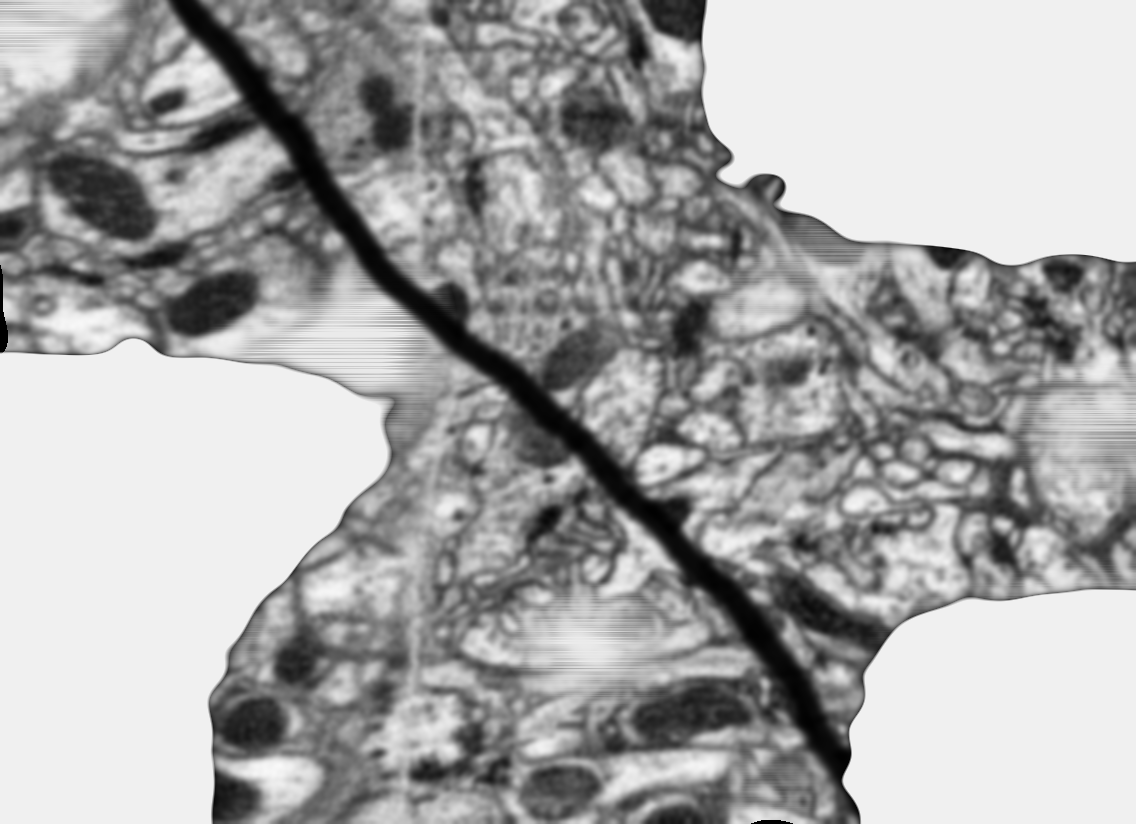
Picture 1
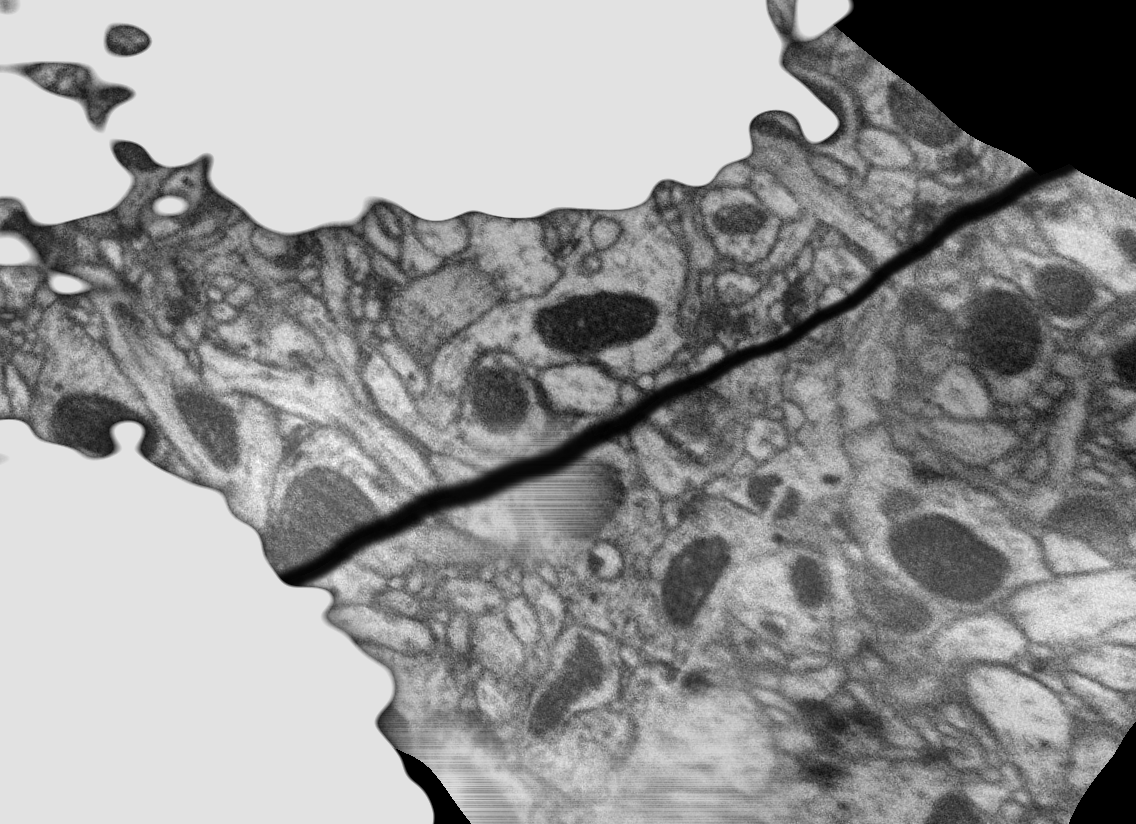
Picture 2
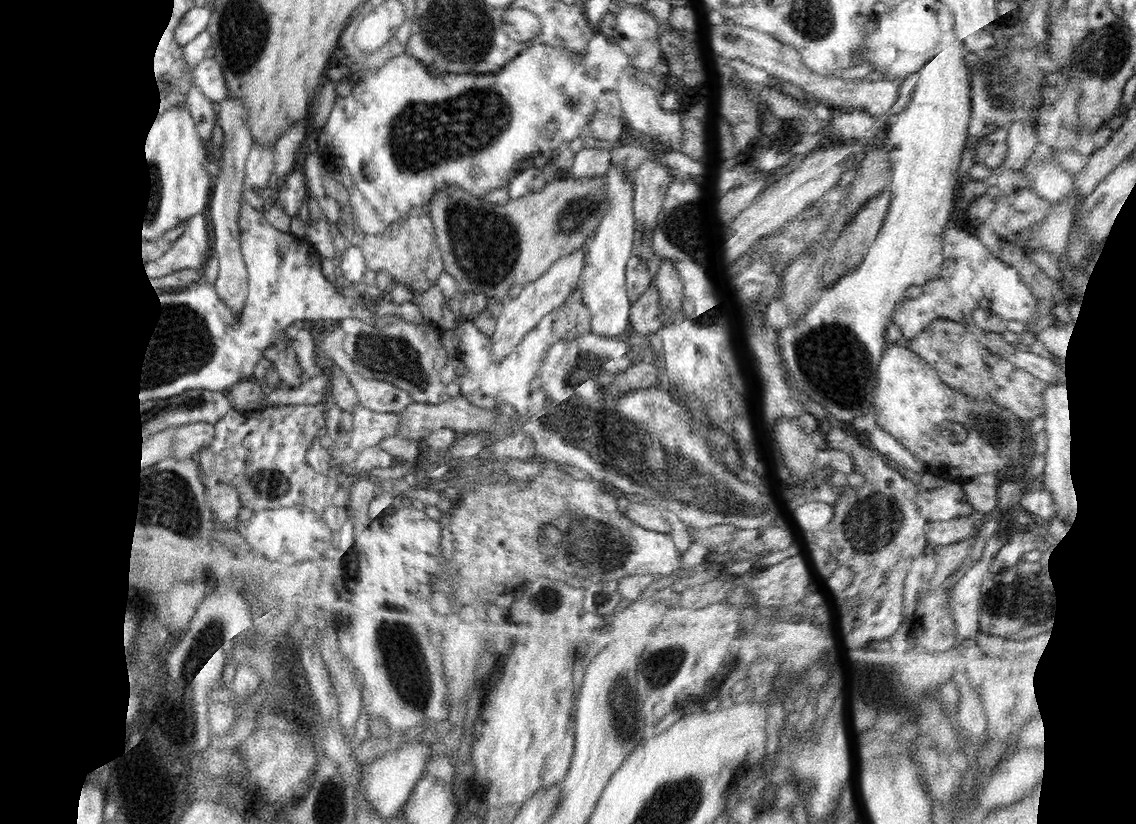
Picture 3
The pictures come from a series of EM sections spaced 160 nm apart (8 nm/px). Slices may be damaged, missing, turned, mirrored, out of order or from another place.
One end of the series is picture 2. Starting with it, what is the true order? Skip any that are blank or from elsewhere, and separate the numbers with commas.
2, 1, 3

